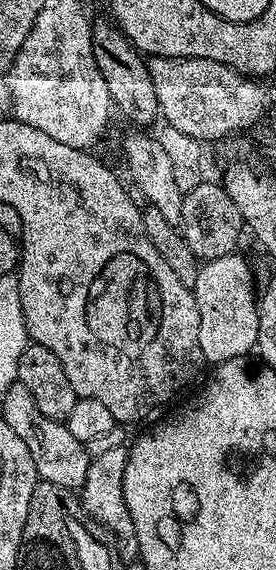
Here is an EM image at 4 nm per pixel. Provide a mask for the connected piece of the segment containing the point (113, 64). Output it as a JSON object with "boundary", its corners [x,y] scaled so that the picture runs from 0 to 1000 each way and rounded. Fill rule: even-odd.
{"boundary":[[[344,37],[333,42],[341,100],[370,137],[388,146],[395,167],[413,189],[453,209],[482,212],[489,225],[533,226],[572,211],[576,175],[565,154],[554,153],[551,135],[540,132],[529,102],[467,74],[453,60],[406,39]]]}

